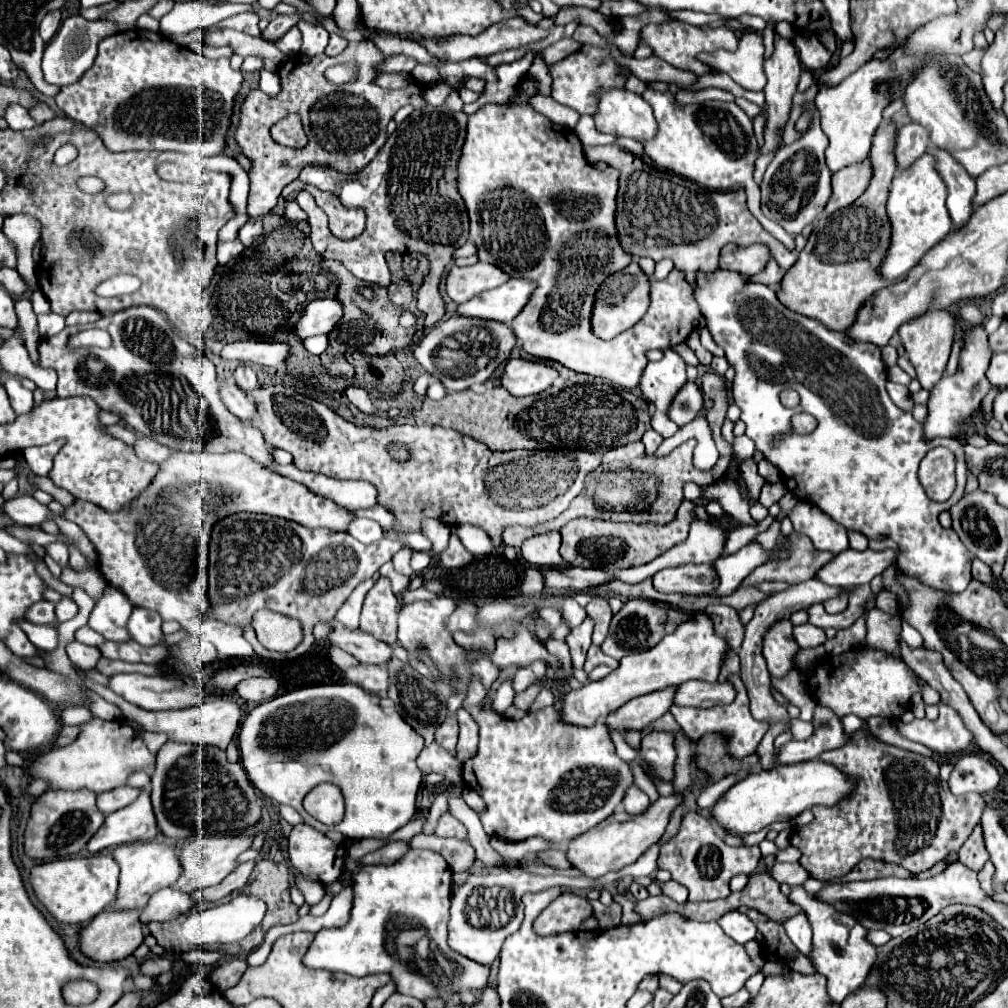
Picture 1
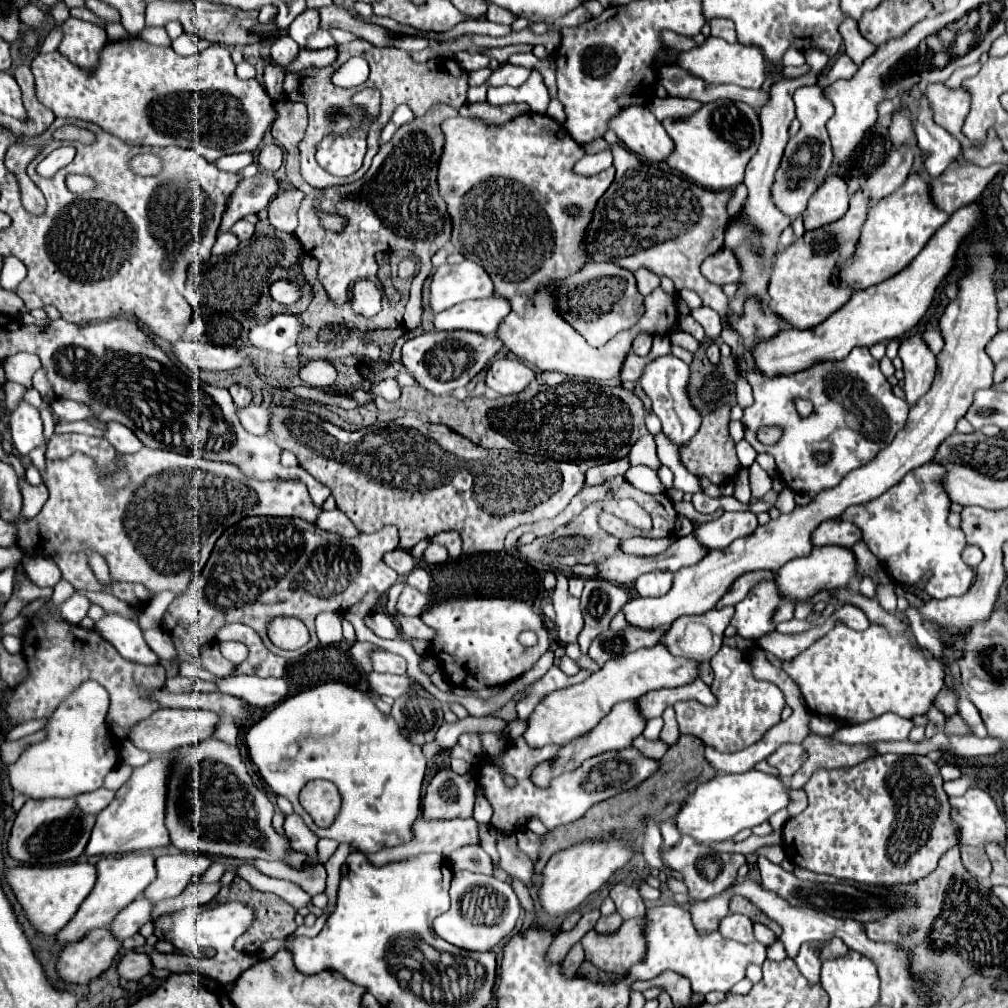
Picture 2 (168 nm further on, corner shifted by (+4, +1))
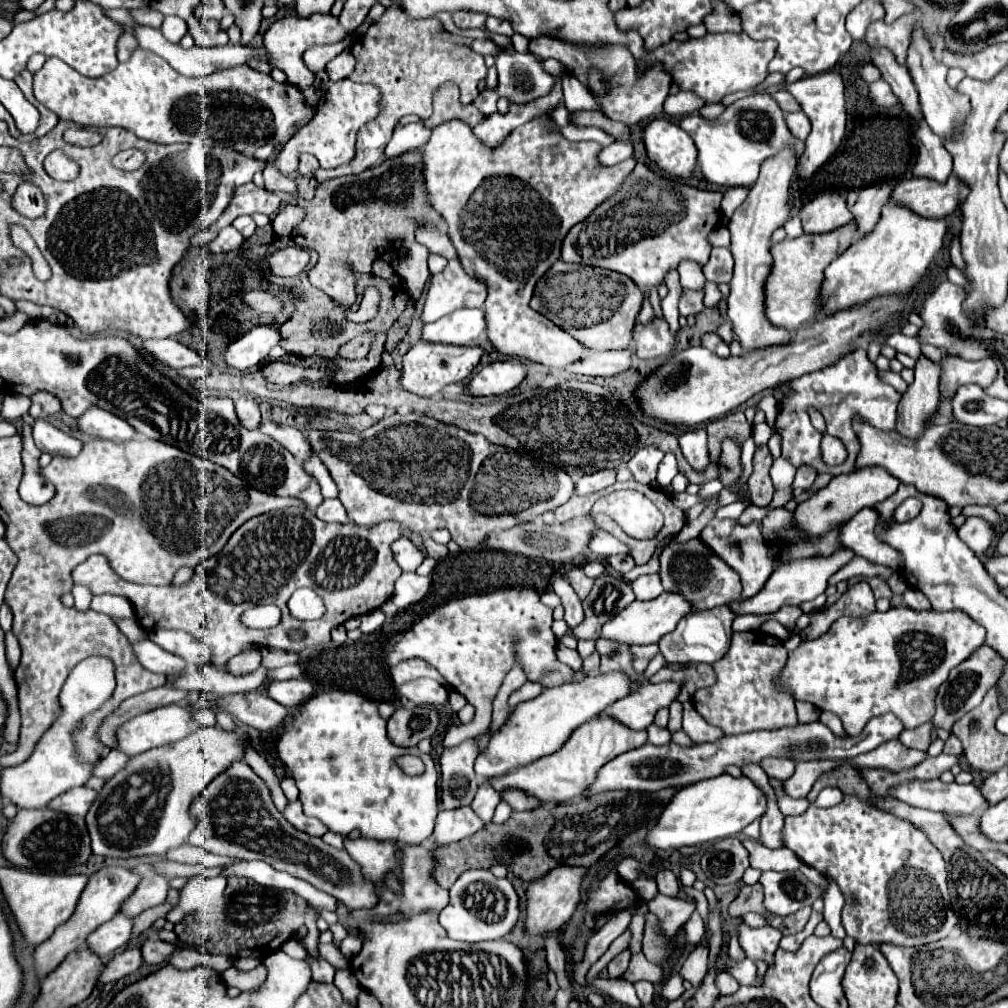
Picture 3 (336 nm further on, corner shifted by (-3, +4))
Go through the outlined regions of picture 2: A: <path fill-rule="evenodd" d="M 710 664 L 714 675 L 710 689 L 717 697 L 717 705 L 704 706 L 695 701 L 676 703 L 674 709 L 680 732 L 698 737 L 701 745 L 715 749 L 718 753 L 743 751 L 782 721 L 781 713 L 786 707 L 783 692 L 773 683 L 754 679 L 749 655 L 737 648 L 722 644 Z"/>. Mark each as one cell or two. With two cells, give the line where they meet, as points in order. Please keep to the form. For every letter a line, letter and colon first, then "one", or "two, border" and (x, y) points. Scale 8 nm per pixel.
A: one

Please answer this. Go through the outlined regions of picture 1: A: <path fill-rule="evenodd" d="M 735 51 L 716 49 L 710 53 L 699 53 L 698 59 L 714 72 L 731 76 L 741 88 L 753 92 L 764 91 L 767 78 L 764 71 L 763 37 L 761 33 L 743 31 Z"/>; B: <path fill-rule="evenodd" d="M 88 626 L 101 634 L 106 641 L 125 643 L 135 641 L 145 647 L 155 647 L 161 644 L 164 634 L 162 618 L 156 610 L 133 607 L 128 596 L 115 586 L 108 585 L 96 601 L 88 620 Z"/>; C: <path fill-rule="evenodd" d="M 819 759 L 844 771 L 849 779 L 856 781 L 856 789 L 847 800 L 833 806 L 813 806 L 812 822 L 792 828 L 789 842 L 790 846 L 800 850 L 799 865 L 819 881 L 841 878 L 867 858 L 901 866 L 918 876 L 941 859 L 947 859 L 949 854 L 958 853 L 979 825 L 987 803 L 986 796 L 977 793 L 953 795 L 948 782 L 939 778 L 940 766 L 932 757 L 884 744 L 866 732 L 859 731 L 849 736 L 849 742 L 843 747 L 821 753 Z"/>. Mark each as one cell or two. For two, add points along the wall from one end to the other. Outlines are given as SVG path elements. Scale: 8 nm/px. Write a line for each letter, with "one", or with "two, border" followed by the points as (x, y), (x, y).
A: one
B: two, border (134, 607), (129, 614), (126, 625), (131, 639)
C: one

